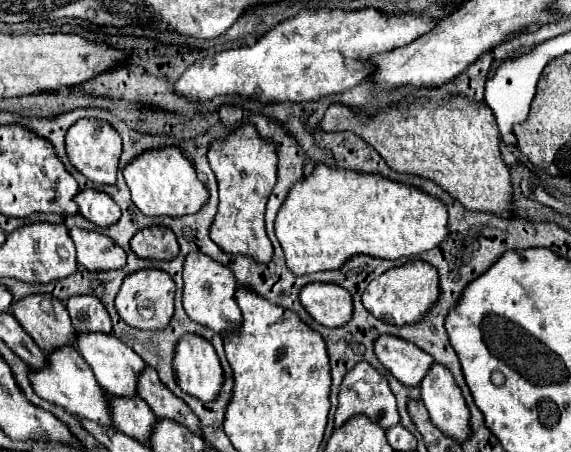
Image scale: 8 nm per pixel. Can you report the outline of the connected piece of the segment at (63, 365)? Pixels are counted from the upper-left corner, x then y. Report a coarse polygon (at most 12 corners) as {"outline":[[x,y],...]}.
{"outline":[[76,348],[28,378],[40,398],[112,426],[106,394]]}

